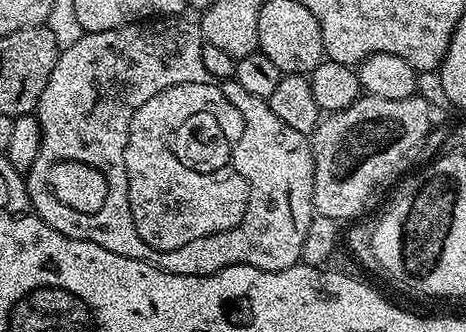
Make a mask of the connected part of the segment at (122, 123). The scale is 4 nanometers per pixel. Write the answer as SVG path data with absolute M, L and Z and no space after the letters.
M168 16L163 20L145 20L97 34L84 32L76 43L61 49L54 64L54 72L50 72L50 80L46 80L42 100L38 100L34 111L42 128L42 144L34 164L26 171L32 207L40 219L62 236L98 244L98 248L106 248L106 252L118 252L118 256L143 262L152 262L154 259L155 265L171 274L199 276L231 266L253 266L259 270L281 270L295 266L300 262L302 244L306 241L306 232L316 214L312 144L302 132L294 132L294 128L282 124L282 120L270 112L265 99L250 96L250 92L246 92L246 88L242 88L242 84L235 80L221 81L219 87L244 121L243 135L235 139L236 147L230 158L232 167L248 182L248 207L244 219L226 232L202 236L198 240L190 240L190 244L182 244L182 248L160 253L147 246L134 228L124 159L134 112L138 112L138 108L142 108L150 96L158 96L158 92L166 88L209 81L202 64L204 35L195 21L184 20L180 16Z

